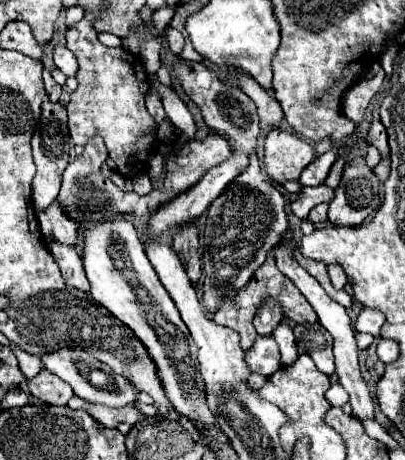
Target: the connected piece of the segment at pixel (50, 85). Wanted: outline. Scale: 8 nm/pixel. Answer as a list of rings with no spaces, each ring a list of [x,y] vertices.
[[[44,71],[44,89],[46,89],[46,93],[48,93],[50,103],[56,103],[58,97],[60,97],[60,93],[62,93],[62,87],[52,79],[50,71]]]

